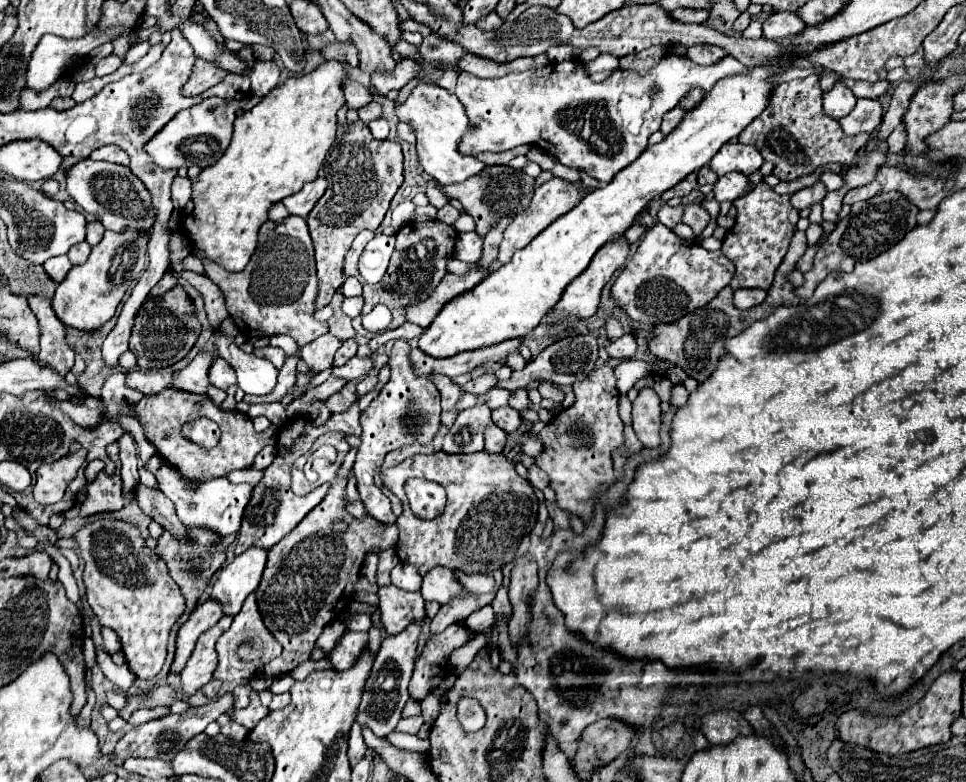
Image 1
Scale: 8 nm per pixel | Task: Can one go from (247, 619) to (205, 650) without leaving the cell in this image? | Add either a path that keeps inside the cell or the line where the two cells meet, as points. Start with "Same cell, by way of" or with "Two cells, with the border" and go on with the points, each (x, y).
Two cells, with the border (213, 679), (213, 671), (217, 669), (218, 663), (216, 652), (217, 639), (220, 639), (220, 636), (228, 631), (228, 628), (232, 625), (233, 617)

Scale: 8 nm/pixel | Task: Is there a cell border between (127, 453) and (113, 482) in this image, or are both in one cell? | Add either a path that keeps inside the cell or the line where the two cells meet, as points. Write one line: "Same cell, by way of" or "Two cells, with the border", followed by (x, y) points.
Two cells, with the border (115, 443), (115, 445), (118, 445), (119, 459), (122, 462), (122, 470), (120, 472), (122, 475), (123, 493), (128, 502)

